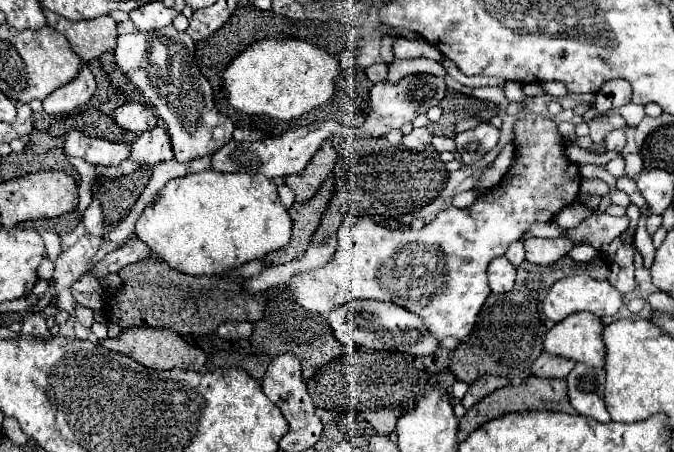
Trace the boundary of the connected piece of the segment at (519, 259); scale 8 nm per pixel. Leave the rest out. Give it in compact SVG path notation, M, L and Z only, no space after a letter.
M519 239L519 241L515 241L515 243L511 243L509 245L509 249L507 249L507 253L505 253L505 257L517 267L519 263L523 263L525 261L525 251L523 251L523 241Z

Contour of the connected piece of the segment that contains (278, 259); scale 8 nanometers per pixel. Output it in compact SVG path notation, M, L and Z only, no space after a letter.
M331 177L321 185L321 189L315 193L315 197L311 197L307 203L293 203L293 207L289 209L289 215L293 219L293 233L291 233L291 241L283 247L277 249L273 253L269 253L267 257L263 257L263 265L283 265L289 261L299 259L307 247L311 245L311 235L315 233L321 215L331 199L333 193L333 181Z

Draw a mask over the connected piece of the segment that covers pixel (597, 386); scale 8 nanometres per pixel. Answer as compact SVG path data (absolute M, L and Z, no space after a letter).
M577 363L565 381L569 387L571 405L575 407L577 413L593 417L601 423L611 421L611 417L605 409L605 403L603 403L605 369Z

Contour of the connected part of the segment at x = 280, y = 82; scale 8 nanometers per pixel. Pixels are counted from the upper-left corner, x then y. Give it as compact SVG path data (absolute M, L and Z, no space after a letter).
M263 39L249 45L227 65L223 83L229 105L237 111L291 121L329 101L335 93L337 75L337 57L321 47L299 39Z

